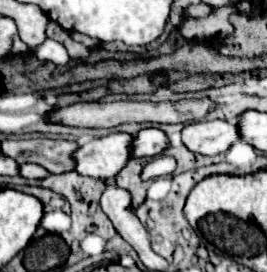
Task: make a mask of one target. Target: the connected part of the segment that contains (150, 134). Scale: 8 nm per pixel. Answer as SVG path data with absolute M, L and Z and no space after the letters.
M144 128L134 134L134 150L130 150L132 158L152 158L158 156L164 148L168 148L166 134L158 128Z

